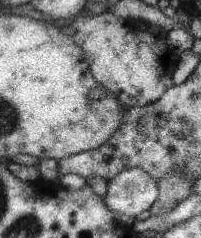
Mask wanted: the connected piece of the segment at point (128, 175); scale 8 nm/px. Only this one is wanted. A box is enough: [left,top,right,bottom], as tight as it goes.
[106,167,158,217]

